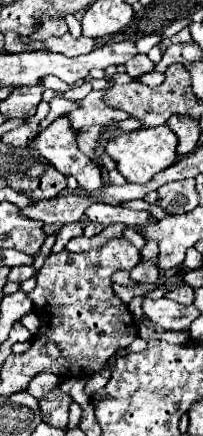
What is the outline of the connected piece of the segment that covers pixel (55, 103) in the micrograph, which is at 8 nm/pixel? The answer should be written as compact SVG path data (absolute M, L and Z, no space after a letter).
M54 97L54 99L50 101L50 111L48 111L46 119L40 121L40 131L44 131L54 119L58 119L58 117L70 113L70 111L76 109L76 107L78 107L78 105L76 105L74 101L68 101L68 99L62 99L62 97Z

